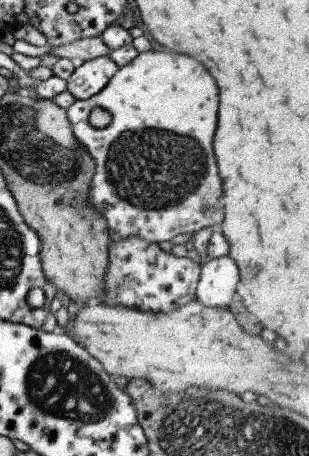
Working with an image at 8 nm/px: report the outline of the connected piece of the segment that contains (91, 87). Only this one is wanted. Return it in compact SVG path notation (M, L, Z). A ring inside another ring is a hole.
M109 56L85 60L66 81L66 90L75 100L86 100L103 89L117 73L118 67Z

